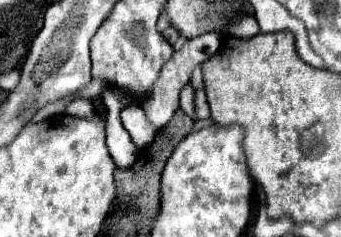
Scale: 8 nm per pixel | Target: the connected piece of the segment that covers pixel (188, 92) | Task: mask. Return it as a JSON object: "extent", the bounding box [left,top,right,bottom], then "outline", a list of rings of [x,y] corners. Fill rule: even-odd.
{"extent":[179,85,193,117],"outline":[[[185,85],[183,89],[181,89],[181,95],[179,95],[179,107],[189,115],[189,117],[193,117],[193,87],[191,85]]]}

